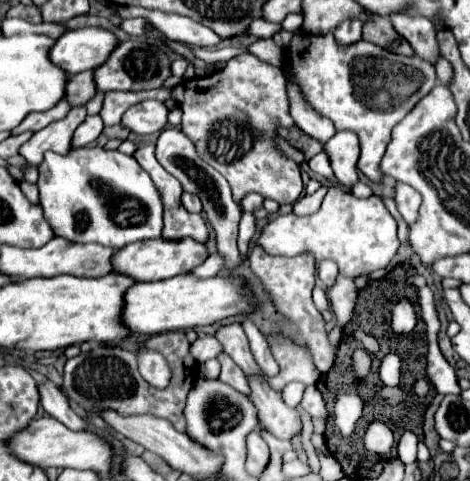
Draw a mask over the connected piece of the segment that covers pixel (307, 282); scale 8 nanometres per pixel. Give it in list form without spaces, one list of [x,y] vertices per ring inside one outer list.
[[[259,246],[253,248],[251,256],[251,270],[263,280],[267,292],[271,294],[277,310],[287,316],[297,328],[299,334],[303,338],[303,342],[307,344],[307,348],[311,348],[313,358],[315,358],[315,366],[327,374],[337,358],[337,348],[333,348],[329,344],[329,334],[325,330],[325,320],[321,316],[321,312],[315,308],[313,300],[311,300],[311,292],[315,288],[315,258],[309,254],[301,254],[295,258],[283,258],[283,256],[269,256],[267,252],[263,252]]]

